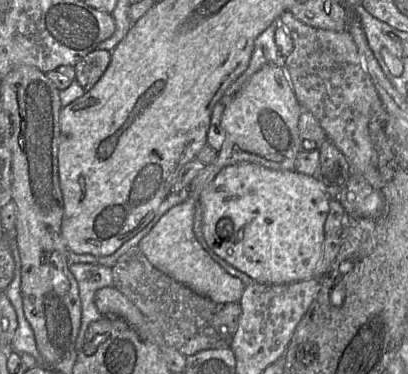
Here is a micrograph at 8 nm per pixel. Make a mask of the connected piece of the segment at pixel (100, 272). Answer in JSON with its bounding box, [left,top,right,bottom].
[69,263,113,351]

